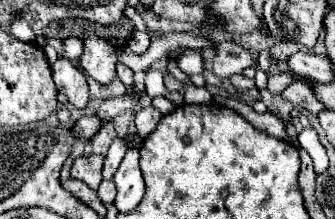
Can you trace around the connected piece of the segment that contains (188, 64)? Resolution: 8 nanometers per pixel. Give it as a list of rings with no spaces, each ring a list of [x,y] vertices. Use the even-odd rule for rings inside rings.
[[[186,50],[180,60],[178,60],[178,68],[184,70],[186,74],[202,74],[202,58],[200,58],[200,50]]]

